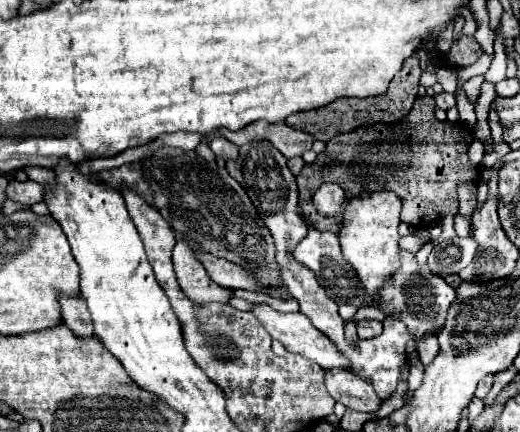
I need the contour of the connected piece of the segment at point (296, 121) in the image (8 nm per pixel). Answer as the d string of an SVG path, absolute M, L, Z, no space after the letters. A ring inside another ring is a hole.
M413 52L413 56L409 56L409 60L403 62L403 68L393 78L393 82L389 84L389 90L385 94L371 96L371 98L339 98L337 102L331 102L329 106L323 106L321 110L297 112L297 114L289 116L285 122L293 128L301 128L301 130L313 134L317 140L323 140L323 142L329 142L331 138L351 132L359 126L369 126L369 124L377 124L377 122L397 122L411 110L415 96L417 96L417 88L419 88L419 78L421 78L419 52Z

